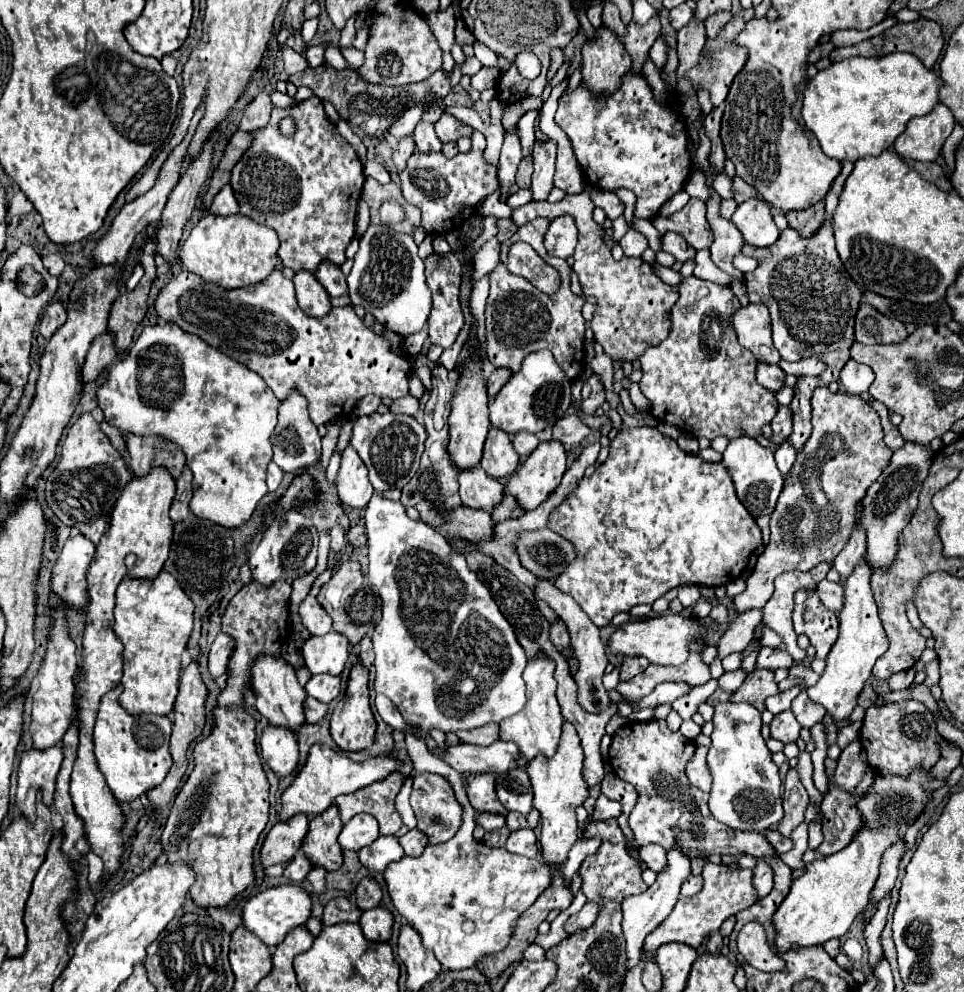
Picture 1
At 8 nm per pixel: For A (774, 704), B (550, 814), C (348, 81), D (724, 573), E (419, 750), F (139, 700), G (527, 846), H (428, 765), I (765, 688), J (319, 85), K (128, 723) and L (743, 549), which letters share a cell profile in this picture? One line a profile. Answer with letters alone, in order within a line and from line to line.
A
B
C J
D L
E H
F
G
I
K

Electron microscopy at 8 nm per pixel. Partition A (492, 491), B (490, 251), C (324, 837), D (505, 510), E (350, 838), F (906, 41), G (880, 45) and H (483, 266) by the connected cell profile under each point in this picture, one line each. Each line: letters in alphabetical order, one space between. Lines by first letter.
A
B H
C
D
E
F G

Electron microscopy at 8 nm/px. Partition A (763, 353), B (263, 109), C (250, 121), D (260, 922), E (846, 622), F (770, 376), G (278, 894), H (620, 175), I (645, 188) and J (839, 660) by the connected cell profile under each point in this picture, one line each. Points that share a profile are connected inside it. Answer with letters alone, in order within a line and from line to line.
A
B C
D G
E J
F
H I

